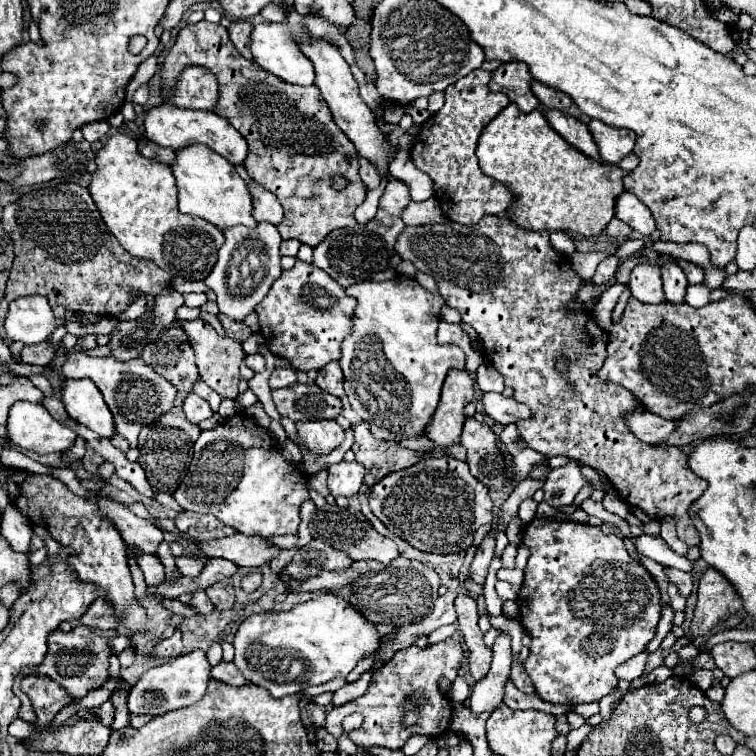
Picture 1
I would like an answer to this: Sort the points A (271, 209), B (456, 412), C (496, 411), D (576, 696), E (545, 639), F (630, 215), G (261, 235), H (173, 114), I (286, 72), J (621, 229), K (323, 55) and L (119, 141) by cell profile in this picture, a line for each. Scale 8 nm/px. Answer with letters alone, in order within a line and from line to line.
A
B
C
D E
F
G
H
I
J
K
L

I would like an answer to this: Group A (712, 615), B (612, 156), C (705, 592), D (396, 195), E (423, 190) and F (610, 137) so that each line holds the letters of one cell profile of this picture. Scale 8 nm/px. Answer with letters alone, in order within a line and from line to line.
A C
B F
D
E

